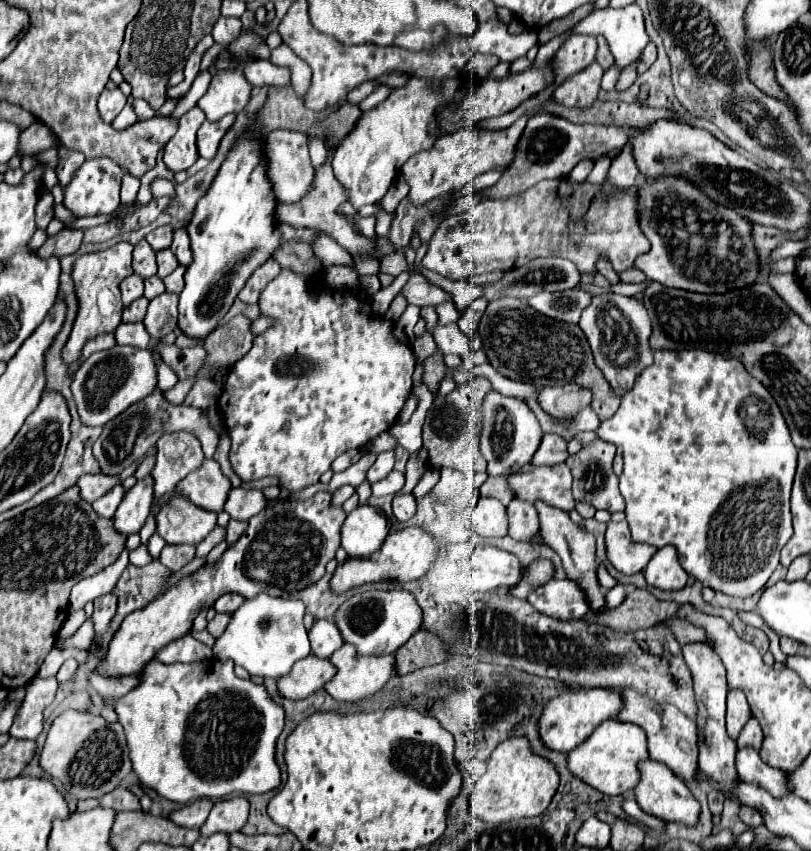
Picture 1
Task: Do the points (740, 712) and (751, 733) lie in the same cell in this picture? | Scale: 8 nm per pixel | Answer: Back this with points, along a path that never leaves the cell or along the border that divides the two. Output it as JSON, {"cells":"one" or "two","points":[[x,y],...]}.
{"cells":"two","points":[[735,739],[738,739],[738,736],[740,735],[742,728],[746,726],[747,721],[750,720],[751,717]]}

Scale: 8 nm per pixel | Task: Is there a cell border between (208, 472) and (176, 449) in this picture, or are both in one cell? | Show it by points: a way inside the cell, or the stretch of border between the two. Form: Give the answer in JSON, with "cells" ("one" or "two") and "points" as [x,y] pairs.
{"cells":"two","points":[[159,507],[159,501],[166,494],[172,493],[179,484],[179,481],[187,478],[190,472],[195,472],[195,469],[198,469],[205,459]]}

